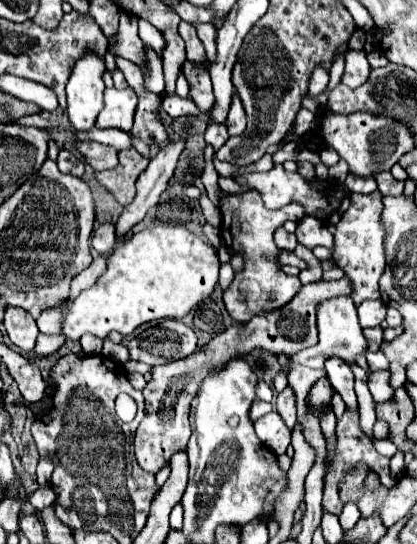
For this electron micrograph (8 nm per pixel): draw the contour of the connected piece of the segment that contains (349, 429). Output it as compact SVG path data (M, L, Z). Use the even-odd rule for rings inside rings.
M346 411L344 417L342 417L342 419L338 421L338 425L336 425L336 433L338 433L338 445L336 445L336 451L338 451L338 453L336 453L336 457L332 459L332 467L330 467L330 471L328 471L326 477L324 477L324 501L322 501L322 507L324 507L326 511L334 513L334 515L340 515L344 503L340 501L338 485L340 485L340 481L344 481L344 477L356 467L358 461L366 461L370 469L376 469L376 473L378 473L381 483L384 486L391 488L395 485L395 481L390 476L390 467L388 467L388 461L390 461L390 459L382 457L382 455L374 449L372 441L362 433L362 429L360 429L360 425L358 425L358 413L348 413L348 411Z

